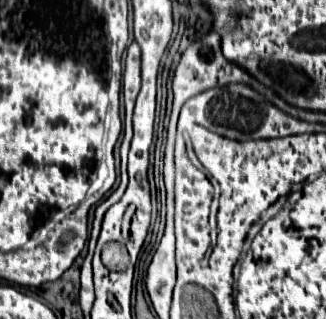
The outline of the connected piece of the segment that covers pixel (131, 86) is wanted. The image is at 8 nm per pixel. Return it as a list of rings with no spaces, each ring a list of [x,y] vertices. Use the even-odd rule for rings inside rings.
[[[132,43],[126,53],[126,67],[124,67],[124,105],[126,105],[126,119],[130,121],[136,95],[140,91],[140,47]]]

